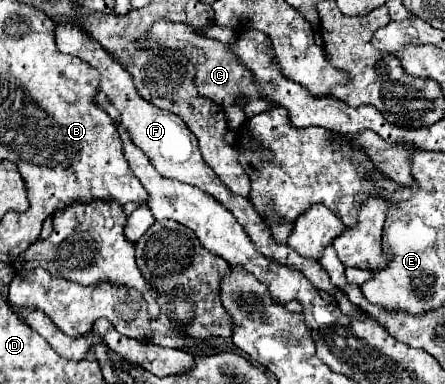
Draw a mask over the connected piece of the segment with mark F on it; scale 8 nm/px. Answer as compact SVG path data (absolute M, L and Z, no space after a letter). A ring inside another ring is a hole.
M57 23L55 25L55 31L57 31L57 47L63 53L77 55L81 61L85 61L87 65L91 65L93 69L97 69L101 73L101 77L99 77L99 91L105 93L107 99L113 103L113 107L119 111L119 125L129 133L131 141L149 157L149 161L153 163L153 167L161 175L165 175L169 179L177 179L181 183L195 185L201 191L205 191L211 197L215 197L243 225L243 229L247 231L247 235L251 237L251 241L253 241L255 249L259 249L259 253L263 253L265 257L275 259L281 265L287 265L287 267L293 267L293 269L301 269L301 273L305 273L305 277L309 277L309 281L313 283L315 289L325 289L325 291L329 291L337 299L339 309L343 313L353 313L353 315L359 313L359 309L353 303L349 303L347 295L339 293L339 289L329 283L329 275L325 273L325 269L315 259L301 257L293 249L289 249L287 245L279 245L279 243L273 241L273 237L269 233L269 227L265 225L265 221L261 221L261 217L257 217L257 211L251 207L249 199L247 197L239 197L229 187L225 187L219 181L219 177L213 173L213 169L203 161L203 157L199 153L199 147L197 147L197 139L187 129L187 125L177 115L173 115L173 113L169 113L165 109L159 109L155 105L149 105L149 101L141 99L141 95L137 93L137 89L133 85L131 73L125 73L125 67L121 63L117 63L115 59L111 59L109 53L97 41L93 41L87 33L83 33L75 25L59 25Z

